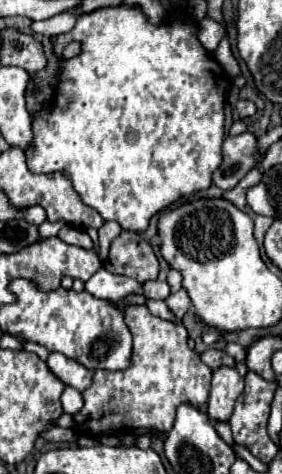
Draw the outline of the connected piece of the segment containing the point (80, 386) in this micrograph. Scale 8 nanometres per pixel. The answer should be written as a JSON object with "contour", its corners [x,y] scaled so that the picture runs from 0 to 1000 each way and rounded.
{"contour":[[[181,745],[167,757],[167,774],[245,816],[294,825],[323,812],[323,783],[287,766],[238,757],[223,745]]]}

